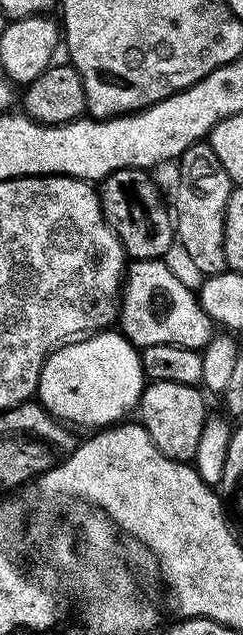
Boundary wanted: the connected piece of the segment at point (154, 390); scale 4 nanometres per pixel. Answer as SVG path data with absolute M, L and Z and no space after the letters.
M148 381L144 385L137 407L137 418L145 432L153 436L153 444L157 444L165 456L185 463L194 459L197 443L201 440L201 428L205 428L205 420L209 416L202 393L204 391L199 386L189 384Z

